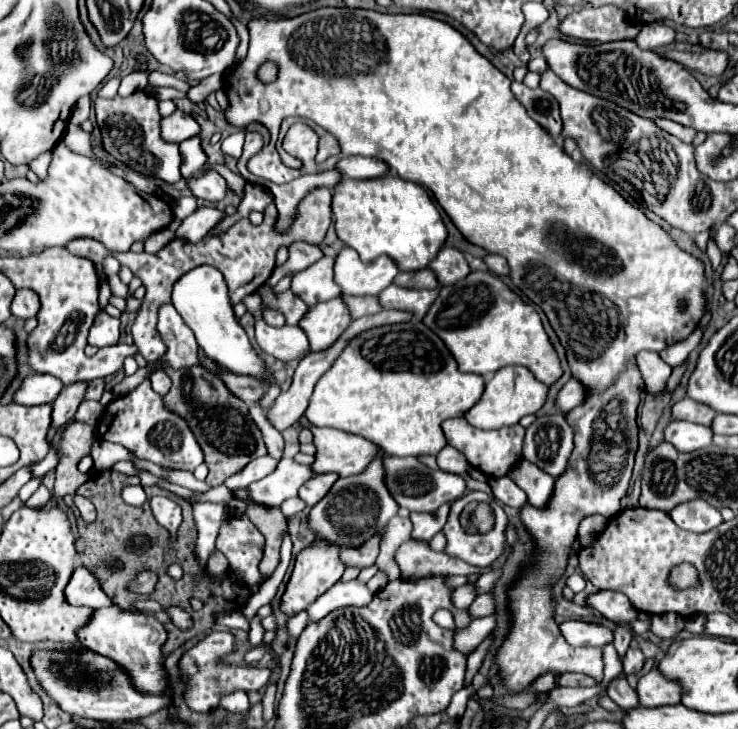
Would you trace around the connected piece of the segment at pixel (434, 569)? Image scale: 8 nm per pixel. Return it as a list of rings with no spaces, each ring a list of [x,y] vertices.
[[[409,539],[396,552],[396,564],[400,568],[400,576],[408,580],[418,580],[424,576],[440,576],[440,574],[458,574],[466,576],[472,572],[484,574],[488,568],[466,566],[466,562],[458,562],[456,558],[446,558],[442,552],[432,552],[427,542]]]

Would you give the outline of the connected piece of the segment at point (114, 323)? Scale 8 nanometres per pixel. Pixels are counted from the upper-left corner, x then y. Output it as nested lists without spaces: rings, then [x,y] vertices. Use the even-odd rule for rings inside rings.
[[[98,312],[96,320],[90,328],[90,334],[88,334],[88,344],[96,346],[96,348],[114,346],[114,344],[118,344],[118,338],[120,338],[120,320],[108,316],[106,312]],[[100,342],[104,342],[104,344],[100,344]]]

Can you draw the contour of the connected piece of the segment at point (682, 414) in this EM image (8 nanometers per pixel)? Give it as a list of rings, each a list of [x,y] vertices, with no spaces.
[[[684,398],[672,406],[672,420],[686,420],[686,422],[708,426],[714,416],[716,416],[714,410],[710,410],[708,406],[702,406],[700,402],[694,402],[690,398]]]

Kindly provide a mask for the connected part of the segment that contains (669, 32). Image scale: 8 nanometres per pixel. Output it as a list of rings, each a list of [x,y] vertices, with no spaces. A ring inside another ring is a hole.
[[[654,22],[654,24],[644,24],[640,34],[636,36],[638,46],[642,48],[650,48],[650,50],[658,50],[658,48],[668,48],[670,44],[674,44],[676,40],[676,32],[666,26],[664,22]]]

